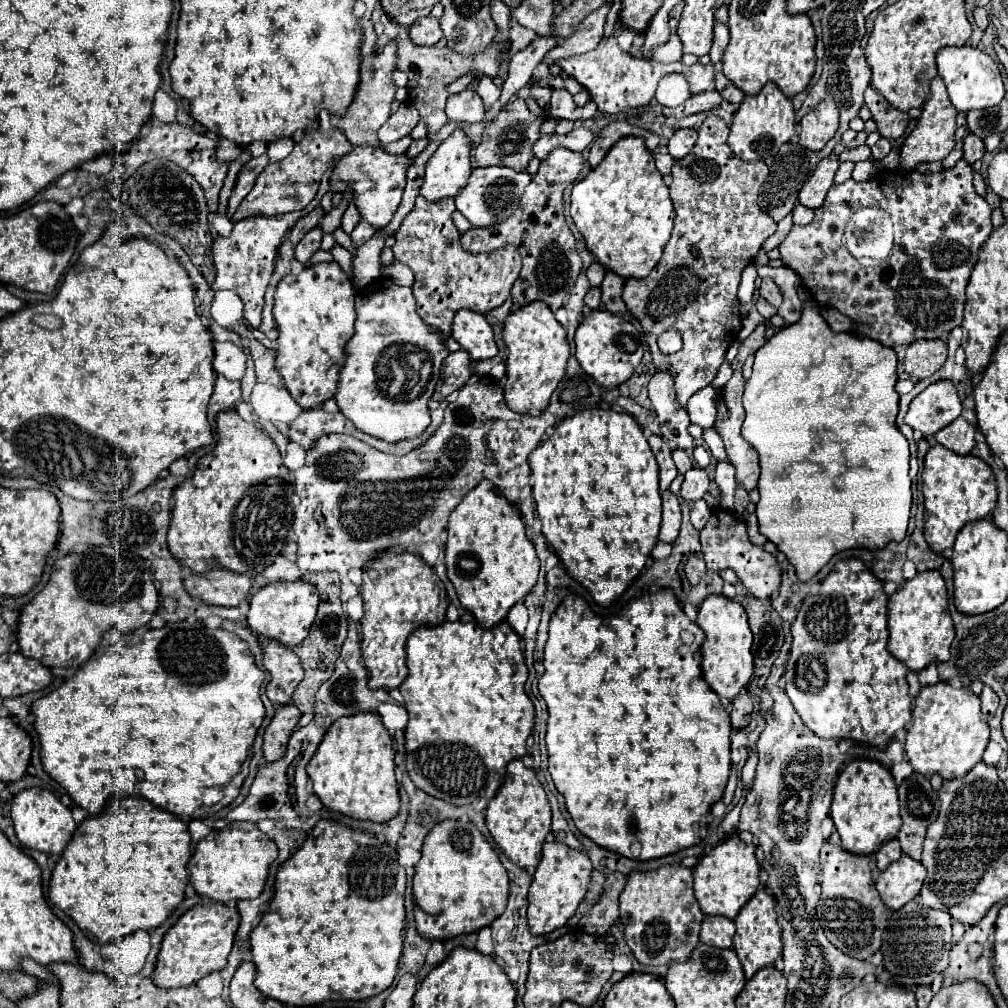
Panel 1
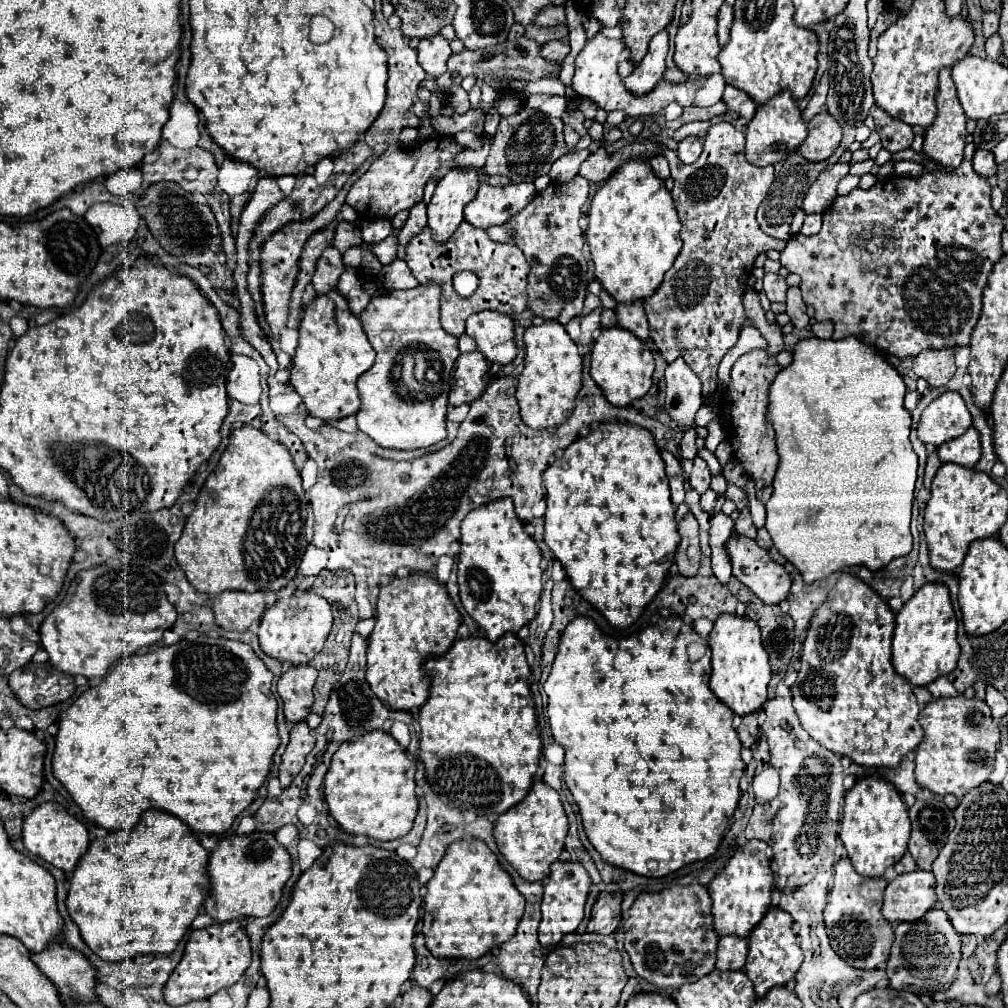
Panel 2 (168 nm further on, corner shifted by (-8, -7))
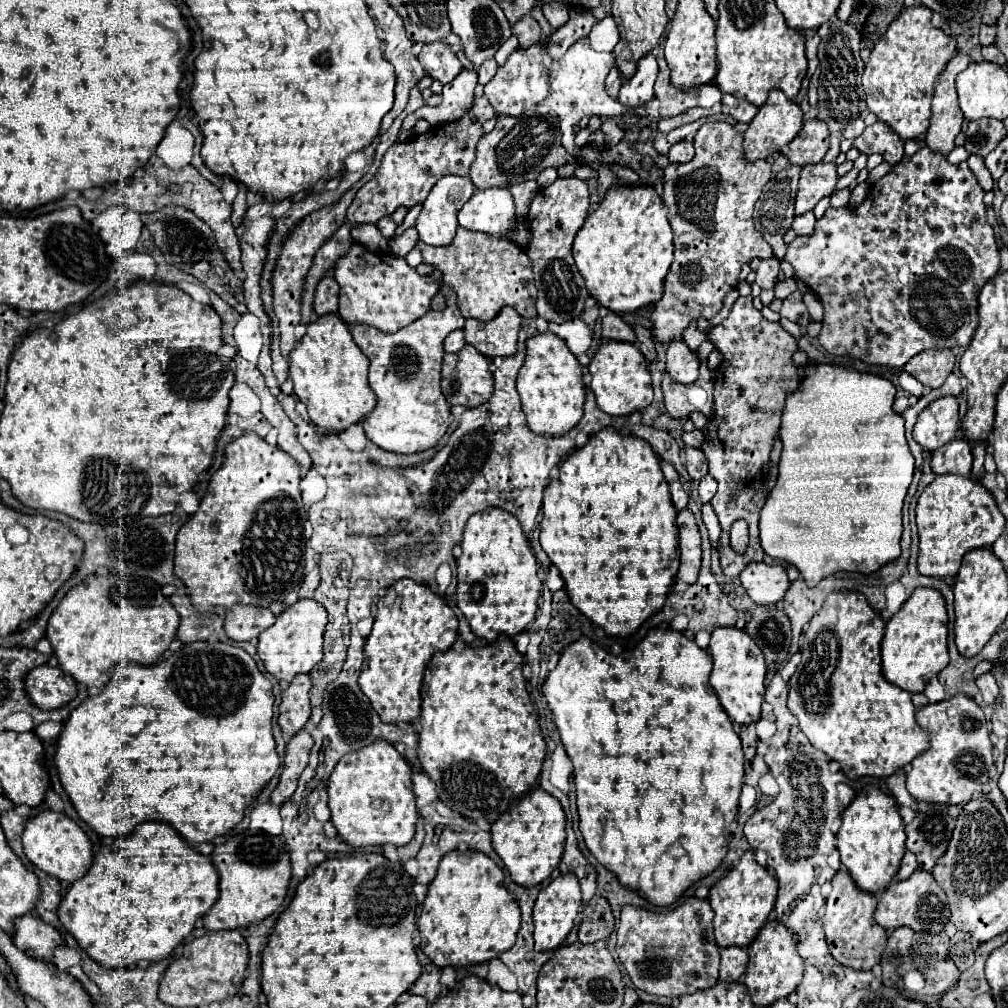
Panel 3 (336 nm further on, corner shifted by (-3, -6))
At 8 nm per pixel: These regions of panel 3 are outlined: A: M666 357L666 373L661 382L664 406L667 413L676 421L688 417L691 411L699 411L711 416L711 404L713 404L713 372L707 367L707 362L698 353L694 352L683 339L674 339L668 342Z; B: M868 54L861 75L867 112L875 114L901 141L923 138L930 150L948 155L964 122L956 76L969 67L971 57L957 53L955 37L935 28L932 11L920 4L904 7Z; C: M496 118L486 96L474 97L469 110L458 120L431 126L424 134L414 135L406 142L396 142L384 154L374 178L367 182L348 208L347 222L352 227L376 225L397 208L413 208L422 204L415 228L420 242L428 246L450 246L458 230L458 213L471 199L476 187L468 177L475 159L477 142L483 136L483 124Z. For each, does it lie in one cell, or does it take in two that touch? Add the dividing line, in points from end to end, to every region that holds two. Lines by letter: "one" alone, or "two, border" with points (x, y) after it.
A: two, border (701, 362), (698, 368), (698, 375), (689, 383), (676, 381), (667, 374)
B: two, border (956, 52), (944, 65), (933, 86), (929, 107), (929, 124), (923, 137)
C: two, border (467, 177), (456, 174), (442, 176), (432, 186), (422, 203)

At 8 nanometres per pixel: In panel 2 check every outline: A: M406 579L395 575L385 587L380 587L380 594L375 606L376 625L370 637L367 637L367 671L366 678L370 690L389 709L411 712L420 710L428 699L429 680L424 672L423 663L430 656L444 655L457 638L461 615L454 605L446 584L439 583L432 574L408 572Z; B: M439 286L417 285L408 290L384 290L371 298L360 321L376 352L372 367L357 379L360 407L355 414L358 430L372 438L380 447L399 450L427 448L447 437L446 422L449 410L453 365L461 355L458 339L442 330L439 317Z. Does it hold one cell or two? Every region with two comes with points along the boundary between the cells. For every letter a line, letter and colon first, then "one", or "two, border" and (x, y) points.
A: one
B: one

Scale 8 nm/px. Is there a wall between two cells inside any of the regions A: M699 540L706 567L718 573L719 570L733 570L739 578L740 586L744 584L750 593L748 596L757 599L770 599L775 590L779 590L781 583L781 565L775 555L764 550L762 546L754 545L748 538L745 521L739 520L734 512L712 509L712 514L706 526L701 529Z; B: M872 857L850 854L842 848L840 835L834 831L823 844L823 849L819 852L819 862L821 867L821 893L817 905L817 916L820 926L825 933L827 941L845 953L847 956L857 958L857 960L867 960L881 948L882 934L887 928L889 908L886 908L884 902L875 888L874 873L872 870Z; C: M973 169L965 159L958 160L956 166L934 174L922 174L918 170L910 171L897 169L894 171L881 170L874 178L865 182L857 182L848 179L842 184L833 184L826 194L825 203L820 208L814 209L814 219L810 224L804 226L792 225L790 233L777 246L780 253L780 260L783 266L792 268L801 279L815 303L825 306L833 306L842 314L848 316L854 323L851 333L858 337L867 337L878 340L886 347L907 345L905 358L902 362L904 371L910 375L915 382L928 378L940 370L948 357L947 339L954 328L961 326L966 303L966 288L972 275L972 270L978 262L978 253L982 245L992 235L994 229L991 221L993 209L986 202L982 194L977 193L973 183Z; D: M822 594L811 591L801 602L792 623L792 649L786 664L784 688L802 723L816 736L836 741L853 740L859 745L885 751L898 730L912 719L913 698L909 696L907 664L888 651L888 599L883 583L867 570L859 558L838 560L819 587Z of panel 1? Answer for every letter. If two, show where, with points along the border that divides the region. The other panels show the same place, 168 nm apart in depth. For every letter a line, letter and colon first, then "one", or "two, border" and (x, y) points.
A: one
B: one
C: two, border (946, 341), (941, 338), (915, 339), (907, 345)
D: one

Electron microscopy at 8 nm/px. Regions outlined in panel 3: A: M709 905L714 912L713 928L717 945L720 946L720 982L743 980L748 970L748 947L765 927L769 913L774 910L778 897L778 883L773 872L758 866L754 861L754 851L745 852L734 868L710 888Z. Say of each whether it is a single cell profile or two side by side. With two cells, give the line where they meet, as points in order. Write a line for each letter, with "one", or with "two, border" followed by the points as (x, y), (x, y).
A: two, border (747, 948), (728, 945), (720, 949)

